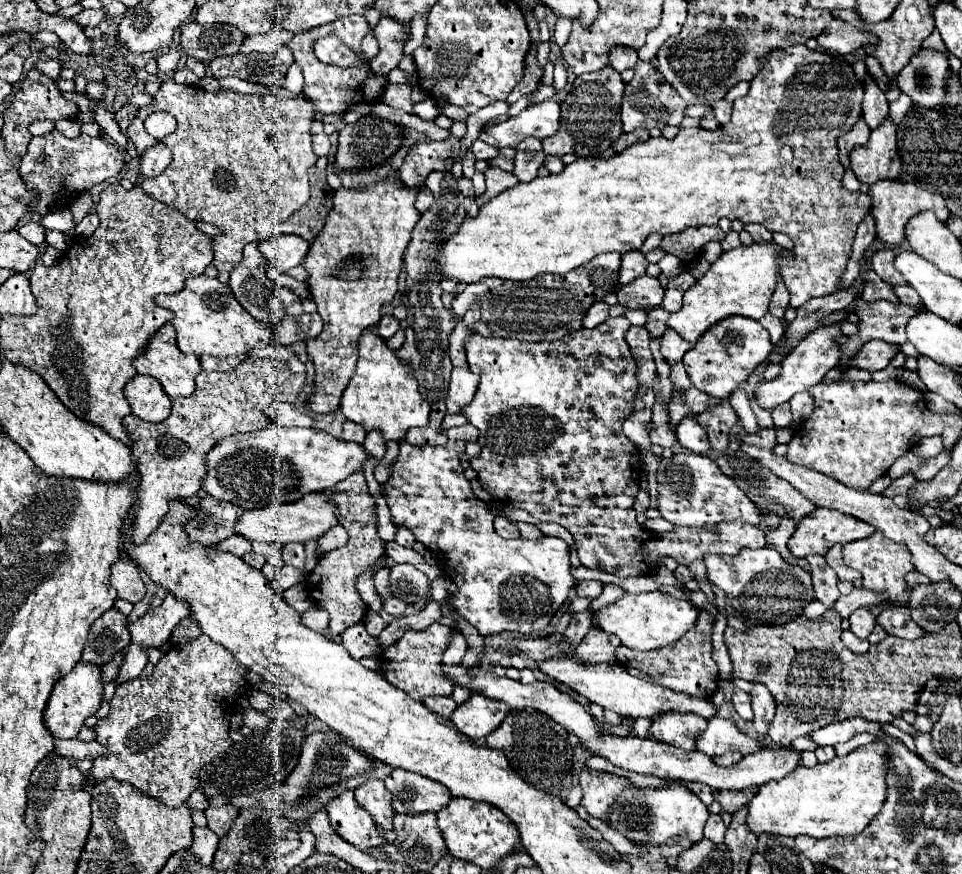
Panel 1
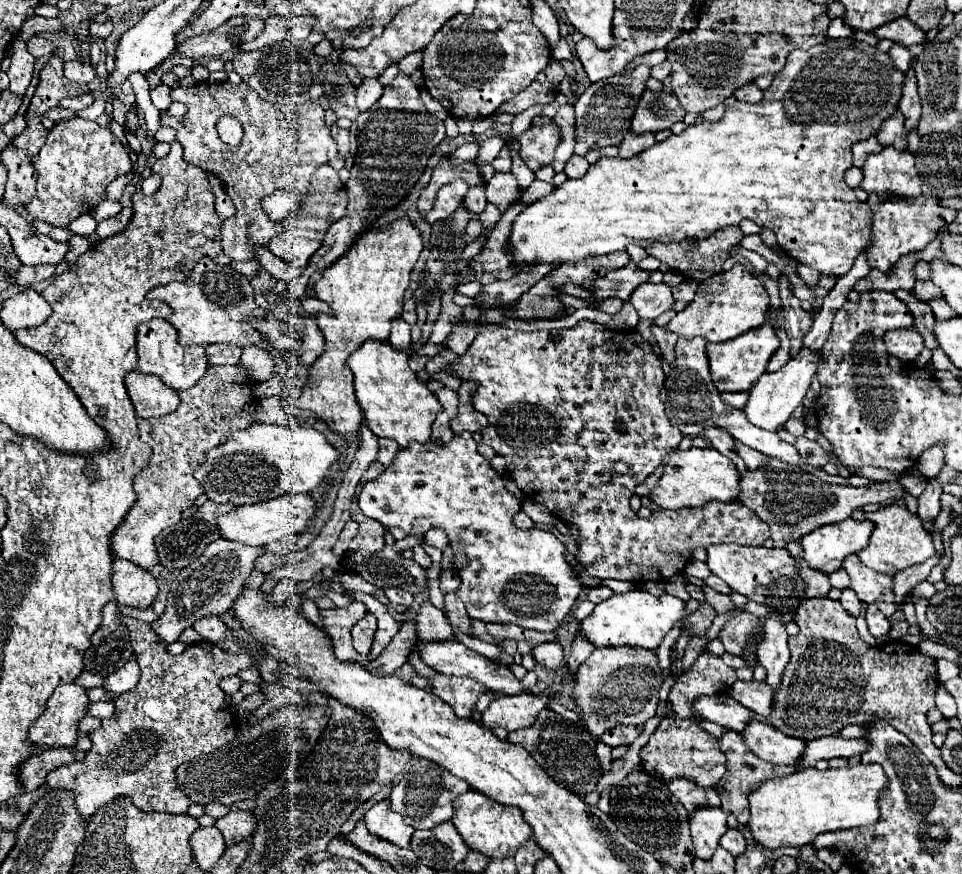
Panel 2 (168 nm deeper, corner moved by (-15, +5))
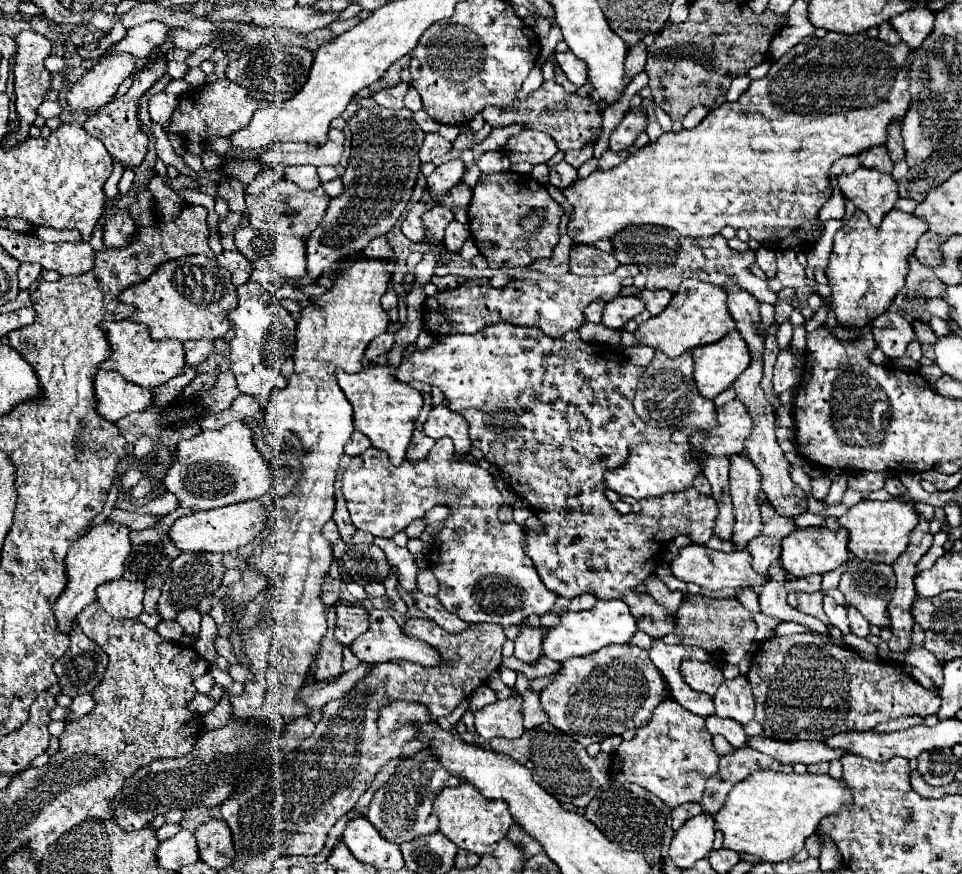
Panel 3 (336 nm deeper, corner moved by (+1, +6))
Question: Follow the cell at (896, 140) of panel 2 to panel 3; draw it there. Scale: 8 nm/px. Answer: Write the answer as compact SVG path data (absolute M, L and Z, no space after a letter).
M884 145L874 147L874 149L866 149L864 153L858 155L860 157L860 165L868 167L868 169L880 169L880 173L892 173L892 161L888 157L888 151Z

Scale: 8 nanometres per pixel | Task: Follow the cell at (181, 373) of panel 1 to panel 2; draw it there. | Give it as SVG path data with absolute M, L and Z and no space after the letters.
M148 320L148 322L140 324L136 350L138 350L138 358L140 358L138 372L154 374L178 392L196 386L196 382L200 382L200 378L204 378L204 372L208 368L208 358L206 358L204 348L202 346L180 346L178 332L166 320Z

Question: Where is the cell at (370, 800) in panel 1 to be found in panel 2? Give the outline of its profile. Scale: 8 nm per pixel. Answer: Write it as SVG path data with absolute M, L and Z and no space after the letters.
M388 798L376 802L366 814L364 820L368 824L370 834L384 838L392 844L398 844L402 848L406 848L410 844L410 836L414 832L412 826L408 826L404 822L404 818L400 818L400 814L392 812L392 808L388 806Z

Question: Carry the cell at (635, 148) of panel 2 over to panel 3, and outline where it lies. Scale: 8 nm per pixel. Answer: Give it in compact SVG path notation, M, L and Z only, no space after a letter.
M624 150L620 153L614 153L614 151L604 151L604 155L598 159L598 169L602 171L608 171L612 167L616 167L618 163L622 163L622 158L626 159L630 155L629 151Z

